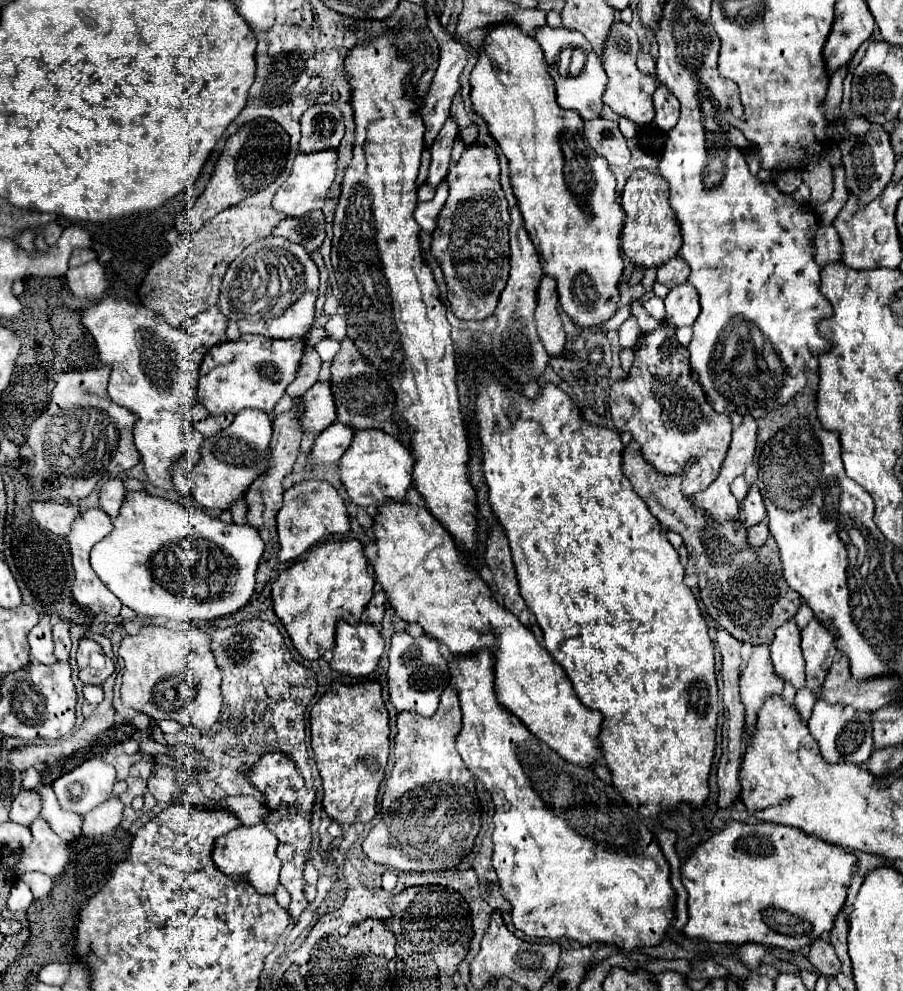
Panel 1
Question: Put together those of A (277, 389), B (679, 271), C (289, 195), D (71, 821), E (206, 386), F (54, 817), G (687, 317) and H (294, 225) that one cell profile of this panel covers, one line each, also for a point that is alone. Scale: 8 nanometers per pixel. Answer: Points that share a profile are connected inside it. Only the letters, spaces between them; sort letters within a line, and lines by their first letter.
A E
B
C
D F
G
H

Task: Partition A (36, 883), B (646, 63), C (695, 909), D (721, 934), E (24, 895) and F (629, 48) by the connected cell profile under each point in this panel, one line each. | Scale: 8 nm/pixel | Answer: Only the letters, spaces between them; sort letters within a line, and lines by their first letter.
A
B
C D
E
F

